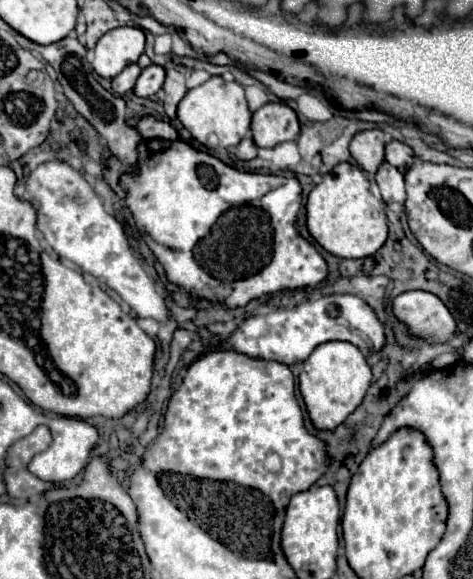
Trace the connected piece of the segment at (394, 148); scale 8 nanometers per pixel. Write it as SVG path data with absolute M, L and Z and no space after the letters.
M392 140L390 144L386 144L386 162L396 166L400 172L406 172L414 164L412 148L406 146L404 142Z

